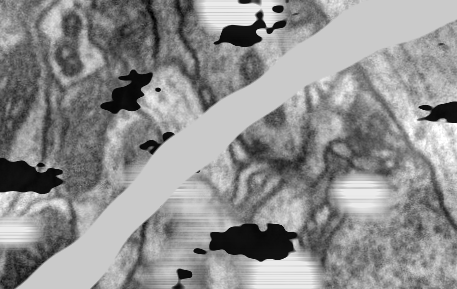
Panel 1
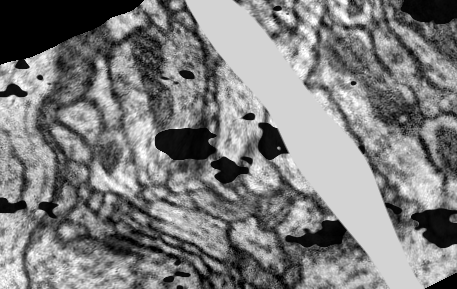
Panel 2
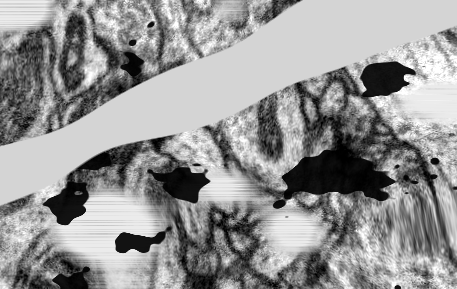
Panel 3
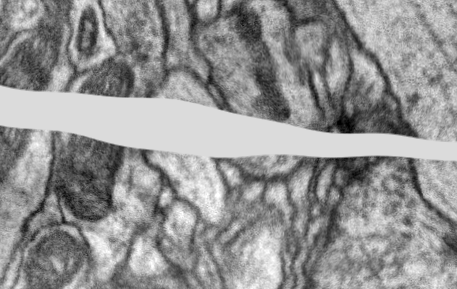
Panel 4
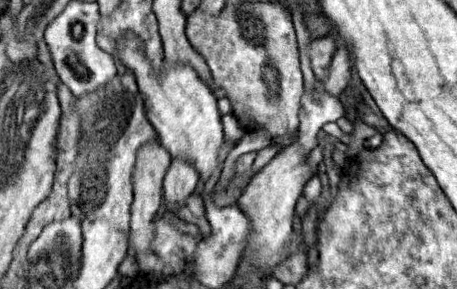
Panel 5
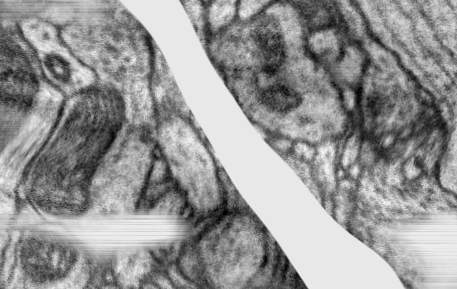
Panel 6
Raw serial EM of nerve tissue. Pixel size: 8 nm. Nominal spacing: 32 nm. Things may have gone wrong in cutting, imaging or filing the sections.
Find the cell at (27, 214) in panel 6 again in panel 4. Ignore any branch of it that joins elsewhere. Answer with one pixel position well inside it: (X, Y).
(51, 215)

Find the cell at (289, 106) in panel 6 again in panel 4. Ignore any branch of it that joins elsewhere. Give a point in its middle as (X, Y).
(270, 94)

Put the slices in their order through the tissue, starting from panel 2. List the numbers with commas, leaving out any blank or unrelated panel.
2, 5, 1, 3, 4, 6

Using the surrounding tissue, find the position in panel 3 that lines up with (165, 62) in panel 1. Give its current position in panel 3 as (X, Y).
(170, 62)

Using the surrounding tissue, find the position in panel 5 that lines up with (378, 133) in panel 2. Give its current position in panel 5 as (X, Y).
(112, 211)

